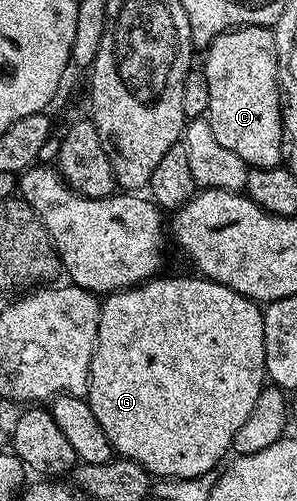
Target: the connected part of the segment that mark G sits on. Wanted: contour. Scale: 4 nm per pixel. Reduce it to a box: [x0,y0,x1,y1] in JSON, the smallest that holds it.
[85,276,267,480]

